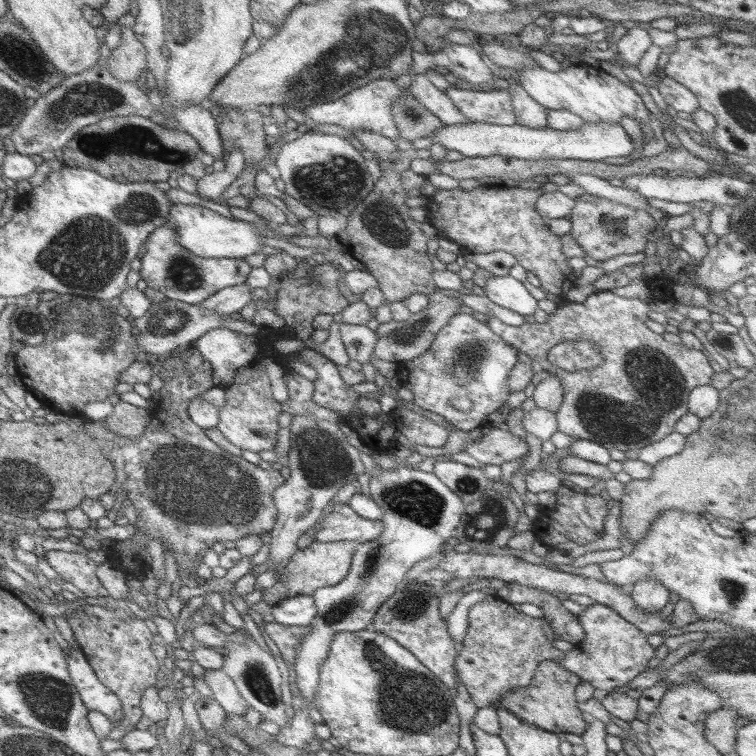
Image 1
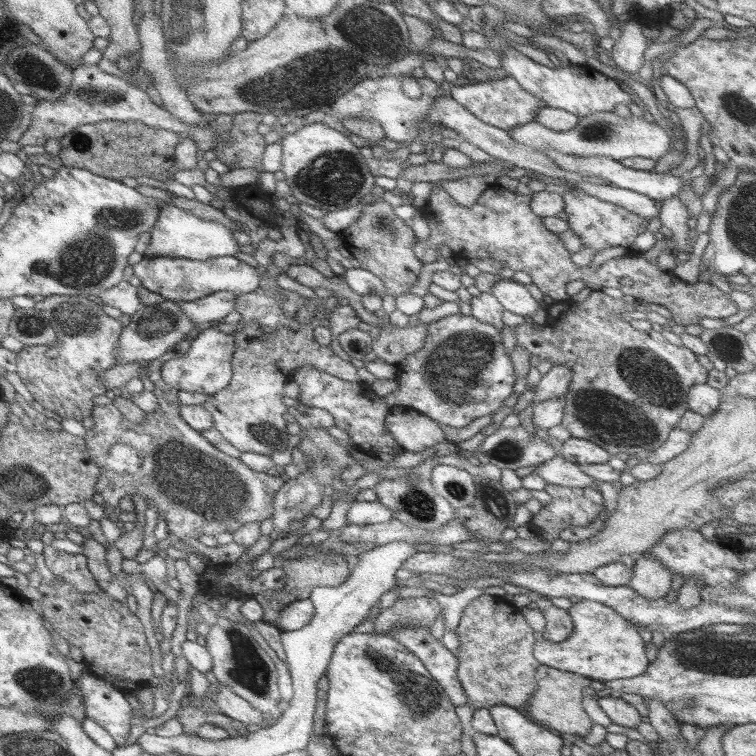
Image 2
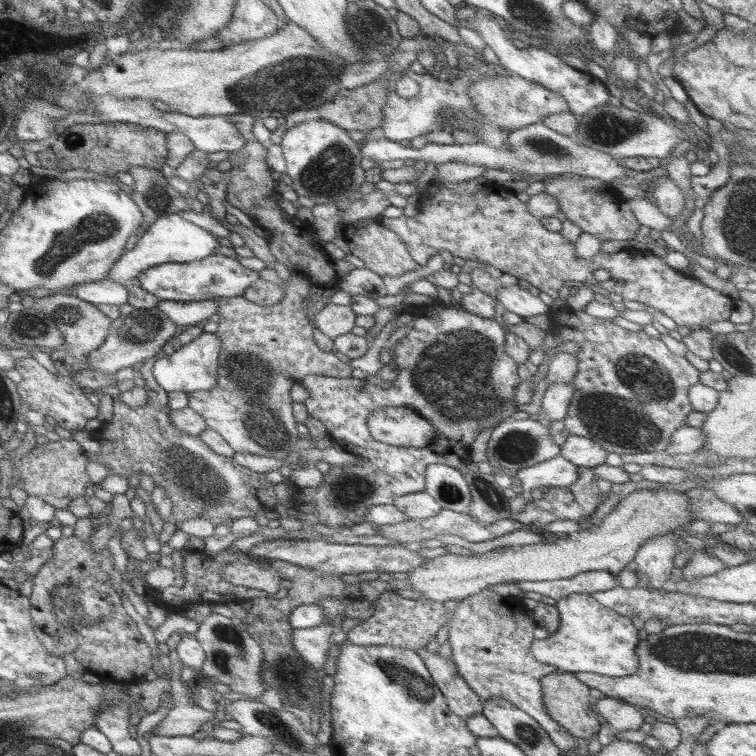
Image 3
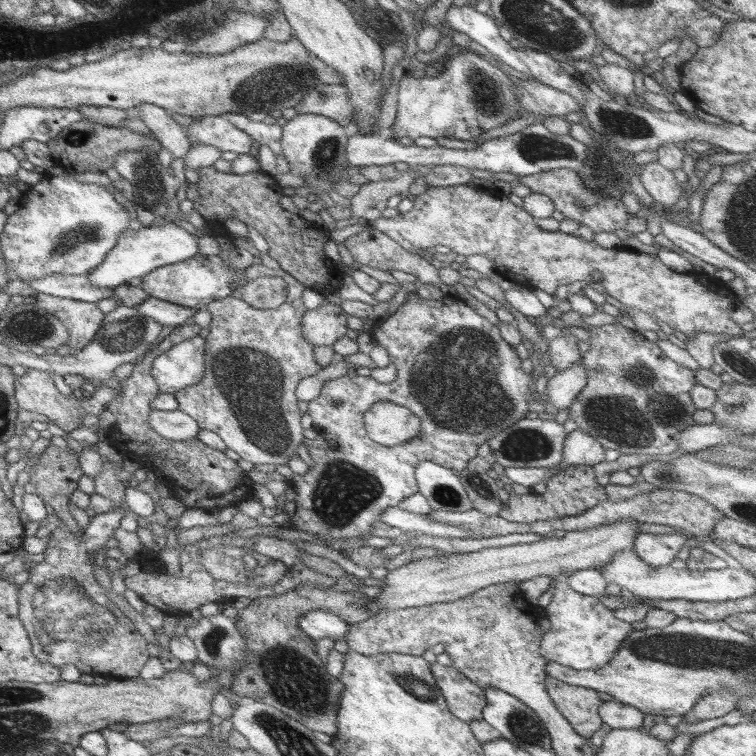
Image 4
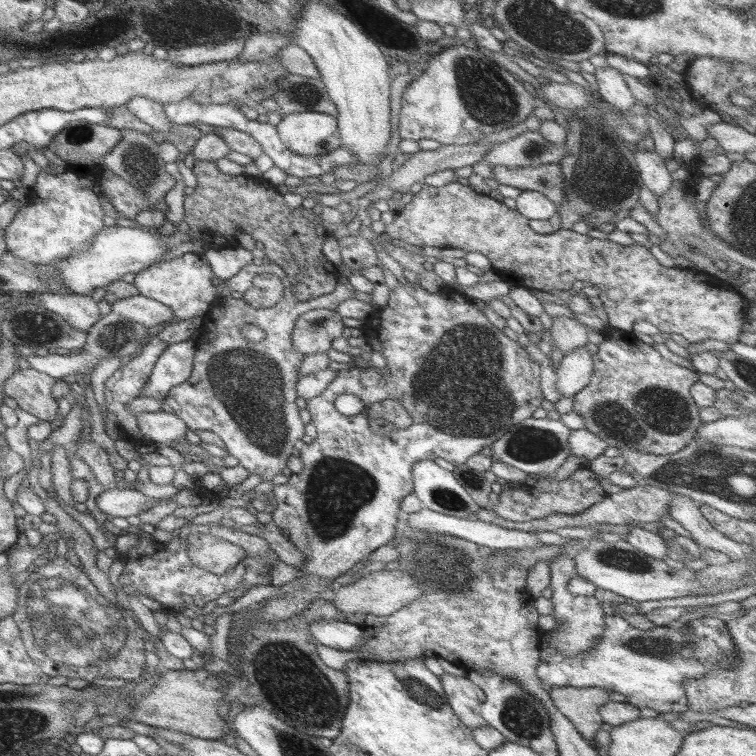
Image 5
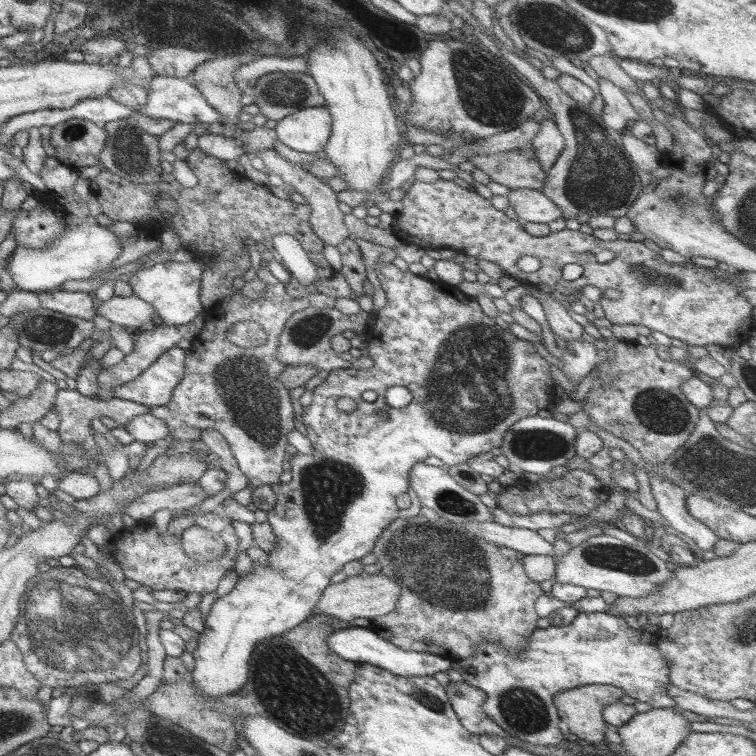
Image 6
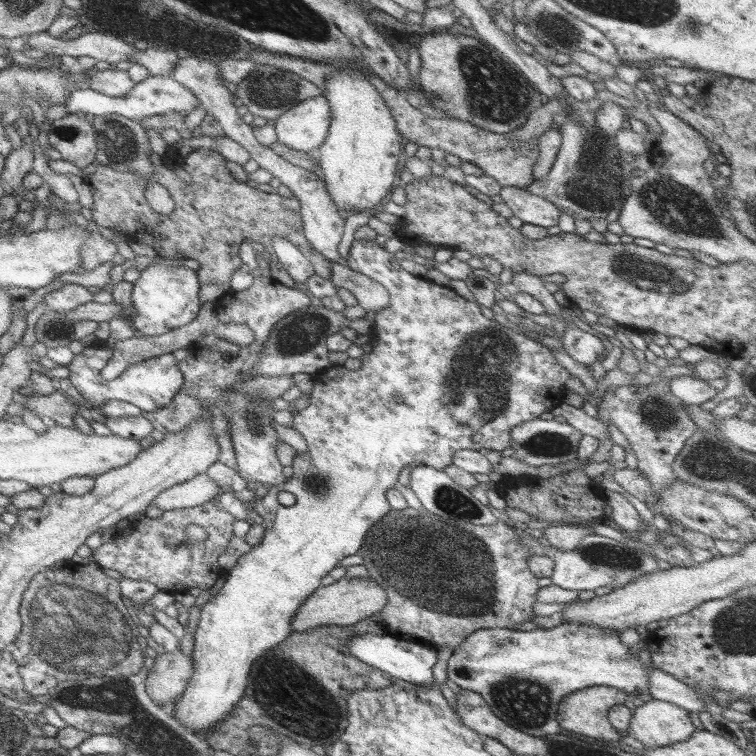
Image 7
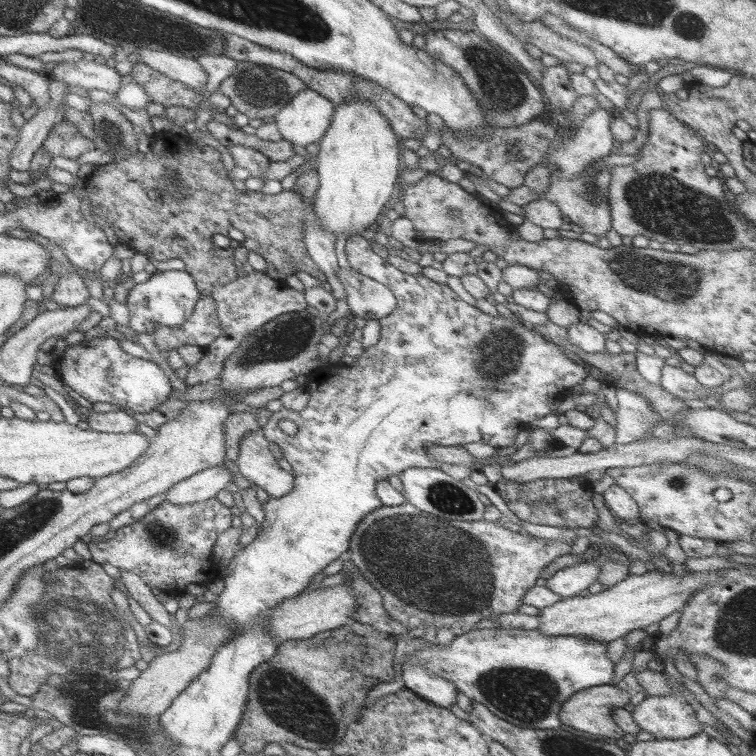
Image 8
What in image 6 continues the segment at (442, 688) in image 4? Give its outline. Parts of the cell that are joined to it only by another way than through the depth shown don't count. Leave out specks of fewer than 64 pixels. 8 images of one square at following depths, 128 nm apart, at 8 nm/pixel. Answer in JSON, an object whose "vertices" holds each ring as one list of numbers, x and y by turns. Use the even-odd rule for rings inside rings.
{"vertices":[[449,681,444,691,450,708,467,732,475,736,483,733,504,736,502,728,499,728,494,720,483,715,481,706,486,696,482,690,465,684,463,681]]}

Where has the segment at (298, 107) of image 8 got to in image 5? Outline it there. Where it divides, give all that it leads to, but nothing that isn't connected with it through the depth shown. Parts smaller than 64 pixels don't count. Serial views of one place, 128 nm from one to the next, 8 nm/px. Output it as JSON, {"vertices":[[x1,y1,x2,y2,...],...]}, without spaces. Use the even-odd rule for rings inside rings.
{"vertices":[[321,112,282,116,275,126,282,145,297,156,323,156,340,146,335,117]]}

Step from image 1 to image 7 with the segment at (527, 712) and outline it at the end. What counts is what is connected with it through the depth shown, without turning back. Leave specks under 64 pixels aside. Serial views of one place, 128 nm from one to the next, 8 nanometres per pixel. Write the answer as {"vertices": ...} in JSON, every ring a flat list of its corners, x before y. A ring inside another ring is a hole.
{"vertices":[[587,687,582,691,565,696,557,705,556,721,562,732,579,734,606,743,616,742,617,731,608,723,606,714,609,708,623,705,626,695,613,687]]}

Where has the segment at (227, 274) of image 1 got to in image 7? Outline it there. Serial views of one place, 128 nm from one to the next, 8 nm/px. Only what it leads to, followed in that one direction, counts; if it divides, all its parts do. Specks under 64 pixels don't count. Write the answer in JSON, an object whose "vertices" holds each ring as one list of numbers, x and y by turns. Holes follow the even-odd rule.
{"vertices":[[151,263,139,271,132,282,130,294,131,321,129,326,143,336,157,336,183,326,195,318,200,307,196,271,183,266]]}

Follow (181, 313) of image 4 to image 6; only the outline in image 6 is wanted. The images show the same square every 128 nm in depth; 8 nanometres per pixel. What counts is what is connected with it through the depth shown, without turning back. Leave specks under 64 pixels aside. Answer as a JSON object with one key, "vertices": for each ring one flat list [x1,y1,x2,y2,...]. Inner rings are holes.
{"vertices":[[132,294,126,297,113,295,96,308,95,318,106,318,128,331,151,329,158,320,154,310]]}

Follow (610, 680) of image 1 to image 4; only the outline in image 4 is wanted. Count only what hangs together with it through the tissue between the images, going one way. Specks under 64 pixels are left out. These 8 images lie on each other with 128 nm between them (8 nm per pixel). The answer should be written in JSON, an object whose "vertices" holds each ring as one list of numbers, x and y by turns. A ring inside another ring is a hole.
{"vertices":[[557,575,549,577,551,585,551,601,544,608,545,616,549,620,549,630,541,633,538,641,538,653,549,662,556,662,571,670,597,670,605,666,612,658,627,635,633,630,628,620,621,621,605,608,601,603,585,595,573,592,566,583,567,576]]}

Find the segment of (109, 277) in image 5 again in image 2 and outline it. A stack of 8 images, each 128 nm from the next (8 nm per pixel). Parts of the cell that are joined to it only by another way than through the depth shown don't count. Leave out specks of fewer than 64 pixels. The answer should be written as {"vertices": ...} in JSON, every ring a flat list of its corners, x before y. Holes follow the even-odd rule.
{"vertices":[[163,205,160,208,155,225,149,230,149,235,149,244,142,254,143,257,172,256,207,261,220,256,235,256,239,252,238,244,230,230,215,222,201,220,173,205]]}

